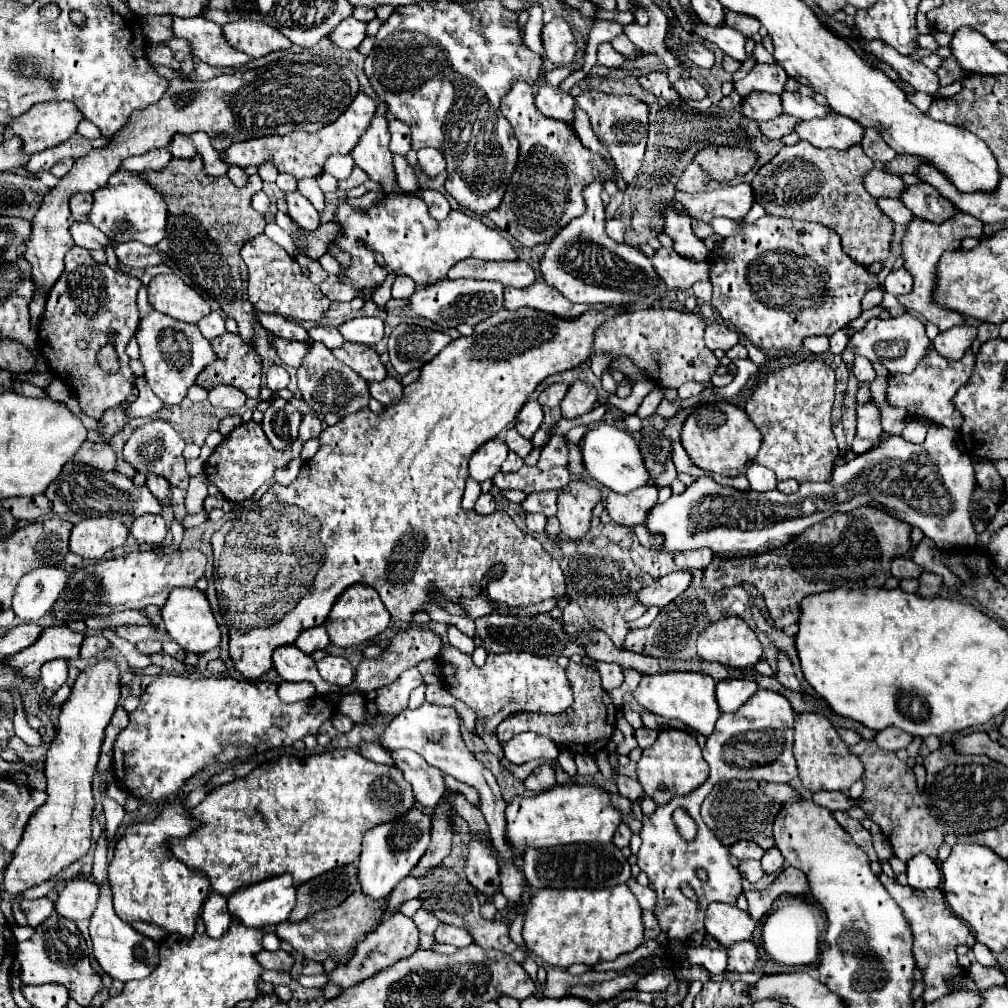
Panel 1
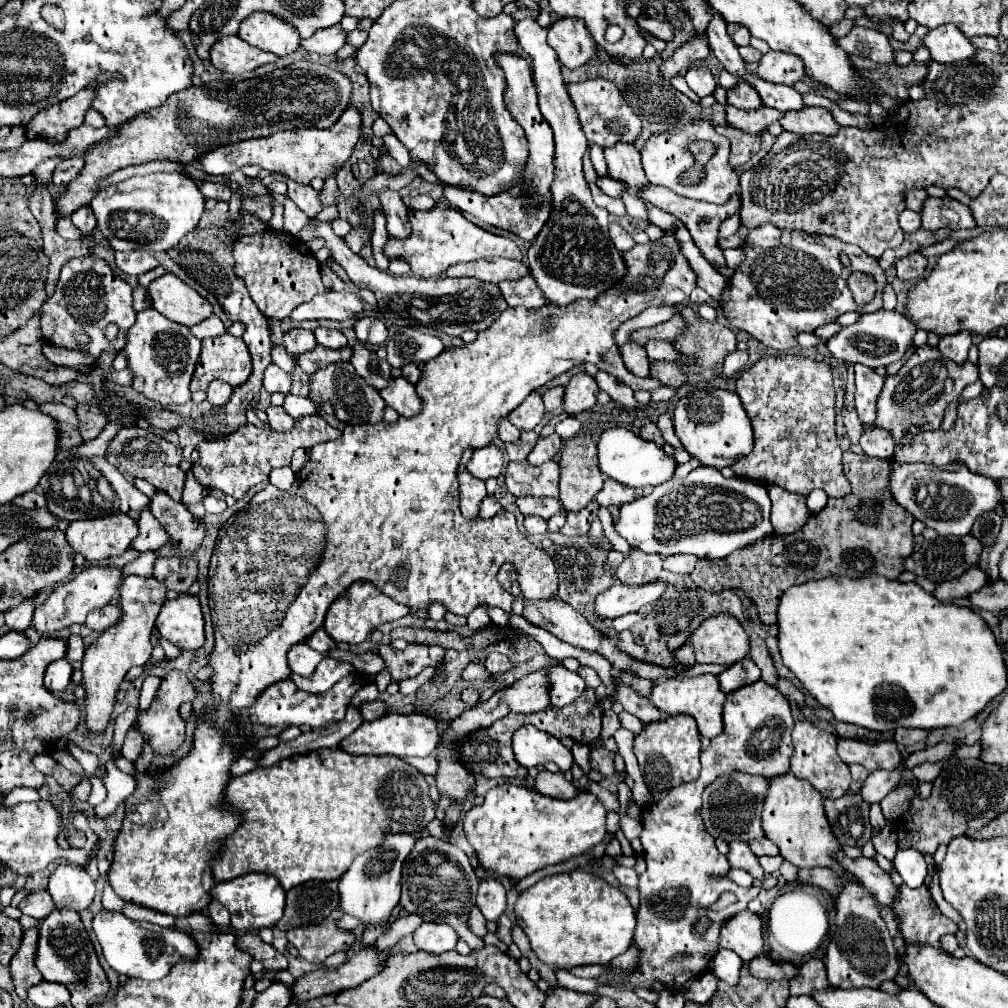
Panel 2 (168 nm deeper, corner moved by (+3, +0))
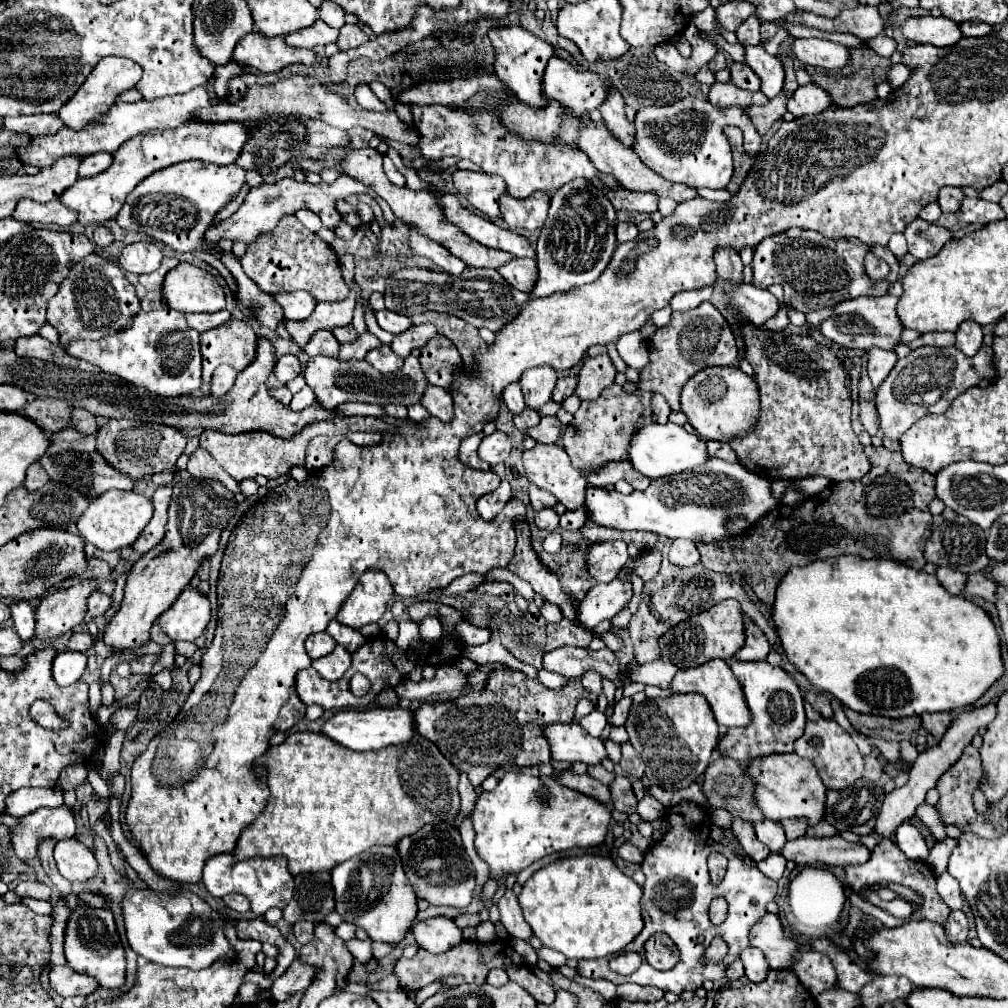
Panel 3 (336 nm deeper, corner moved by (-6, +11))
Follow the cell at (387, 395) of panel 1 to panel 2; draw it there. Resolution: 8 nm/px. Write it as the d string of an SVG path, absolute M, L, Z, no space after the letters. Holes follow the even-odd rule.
M394 377L386 389L380 391L388 407L396 409L402 417L414 417L422 411L422 399L416 395L416 387L404 377Z

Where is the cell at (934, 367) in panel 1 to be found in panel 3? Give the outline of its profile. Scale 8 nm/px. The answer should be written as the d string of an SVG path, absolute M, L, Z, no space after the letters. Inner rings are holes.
M921 346L913 350L909 356L897 360L881 388L877 388L877 412L879 412L879 428L885 436L899 440L907 432L911 424L915 424L921 416L927 414L943 414L951 402L977 386L981 380L995 382L997 370L993 364L993 348L981 346L975 356L961 354L955 346L937 348L937 346Z

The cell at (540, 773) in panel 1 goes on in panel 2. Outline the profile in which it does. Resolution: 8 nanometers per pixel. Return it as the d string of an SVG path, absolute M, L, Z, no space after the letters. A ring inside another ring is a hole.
M540 771L534 783L534 789L540 791L542 795L556 797L556 799L572 799L580 791L574 787L572 781L566 781L562 773L550 773L550 771Z

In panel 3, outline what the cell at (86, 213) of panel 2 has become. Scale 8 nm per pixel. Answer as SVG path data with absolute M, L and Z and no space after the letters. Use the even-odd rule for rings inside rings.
M99 224L99 226L95 226L95 230L93 230L93 242L95 244L99 244L99 246L111 246L111 242L113 242L113 234L111 234L111 230L107 228L107 226L103 226L103 224Z

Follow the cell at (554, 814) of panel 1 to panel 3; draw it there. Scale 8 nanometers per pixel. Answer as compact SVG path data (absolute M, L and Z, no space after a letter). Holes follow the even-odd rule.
M507 772L493 792L481 792L471 820L479 856L489 864L491 876L501 878L509 872L521 872L555 852L603 844L611 822L611 808L591 796L565 788L553 776Z

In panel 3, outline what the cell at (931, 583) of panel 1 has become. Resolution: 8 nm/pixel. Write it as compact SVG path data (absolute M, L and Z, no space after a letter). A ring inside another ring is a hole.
M973 572L967 576L967 582L965 582L965 594L969 596L981 596L989 602L993 602L995 598L995 582L985 576L985 572Z

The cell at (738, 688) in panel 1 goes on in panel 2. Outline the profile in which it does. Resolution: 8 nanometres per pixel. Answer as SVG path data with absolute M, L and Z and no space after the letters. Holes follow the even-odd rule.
M740 659L738 663L730 665L728 669L724 669L720 675L720 687L724 693L730 693L738 687L744 687L748 683L756 683L760 679L760 669L756 667L756 663L752 659Z

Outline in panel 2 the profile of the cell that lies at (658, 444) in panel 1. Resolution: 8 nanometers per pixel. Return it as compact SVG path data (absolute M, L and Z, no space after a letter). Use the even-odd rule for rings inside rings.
M646 423L646 425L640 429L640 437L650 439L650 441L654 441L654 443L658 443L658 445L662 445L662 443L664 443L664 439L662 439L660 429L656 427L656 423Z

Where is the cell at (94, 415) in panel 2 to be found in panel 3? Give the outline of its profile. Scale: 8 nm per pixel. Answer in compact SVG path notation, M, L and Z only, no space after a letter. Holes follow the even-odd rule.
M73 408L71 412L71 418L73 418L73 428L81 430L81 432L97 432L99 424L97 424L97 416L93 416L91 412L83 410L83 408Z

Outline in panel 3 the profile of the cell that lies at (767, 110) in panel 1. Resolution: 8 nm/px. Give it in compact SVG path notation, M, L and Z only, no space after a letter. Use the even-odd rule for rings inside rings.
M731 64L731 82L737 88L749 90L749 92L759 92L761 90L761 80L755 76L755 72L747 64Z

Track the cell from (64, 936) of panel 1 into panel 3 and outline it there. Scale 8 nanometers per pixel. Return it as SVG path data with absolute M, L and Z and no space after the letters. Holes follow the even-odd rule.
M79 904L65 928L65 958L67 966L79 974L87 974L97 980L99 988L119 988L125 982L125 952L119 942L113 914L107 908L93 908Z

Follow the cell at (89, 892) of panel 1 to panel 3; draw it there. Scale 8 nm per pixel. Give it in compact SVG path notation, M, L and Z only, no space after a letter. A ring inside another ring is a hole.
M75 838L57 842L53 856L59 874L69 882L87 882L97 876L97 862L93 850Z

